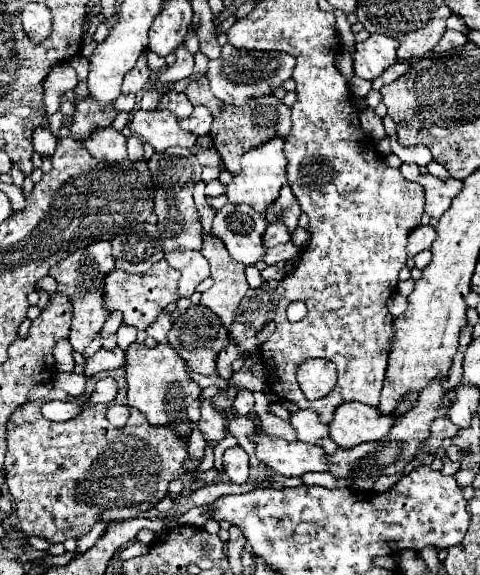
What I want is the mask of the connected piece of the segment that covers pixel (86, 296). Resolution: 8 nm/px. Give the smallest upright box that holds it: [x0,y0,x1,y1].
[51,240,115,352]

